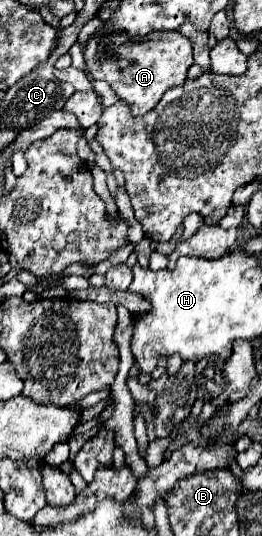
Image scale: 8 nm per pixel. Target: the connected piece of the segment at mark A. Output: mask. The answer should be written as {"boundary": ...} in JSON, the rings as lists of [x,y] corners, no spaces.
{"boundary":[[[157,31],[149,37],[137,37],[137,41],[127,41],[127,37],[121,33],[109,33],[109,37],[107,37],[107,33],[97,33],[85,45],[83,55],[85,55],[91,77],[99,79],[99,81],[107,81],[111,85],[111,89],[119,95],[119,99],[123,99],[127,105],[131,105],[133,117],[145,115],[149,109],[153,109],[153,105],[157,105],[157,101],[163,97],[163,93],[167,89],[185,83],[187,71],[193,65],[193,45],[179,31]]]}

